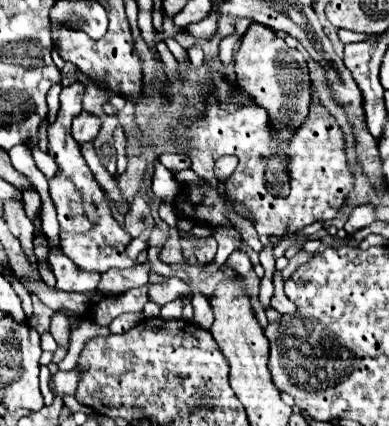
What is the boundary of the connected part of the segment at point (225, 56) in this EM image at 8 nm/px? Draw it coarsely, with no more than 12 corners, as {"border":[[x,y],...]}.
{"border":[[230,34],[220,42],[220,60],[228,64],[234,54],[238,34]]}

